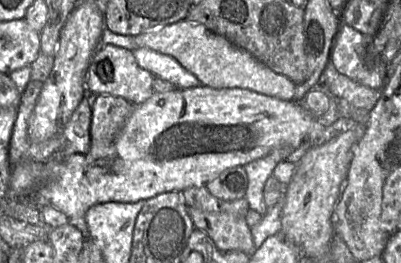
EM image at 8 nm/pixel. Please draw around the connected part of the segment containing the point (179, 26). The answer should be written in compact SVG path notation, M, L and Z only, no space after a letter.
M186 19L134 37L138 48L146 47L174 57L194 74L201 85L212 88L243 88L280 100L294 100L295 84L286 76L274 72L248 51L213 33L203 24Z

